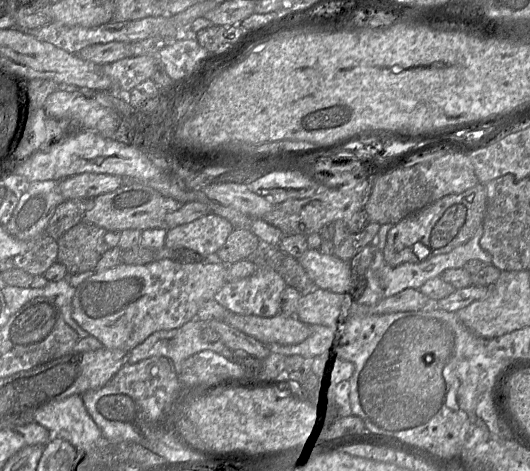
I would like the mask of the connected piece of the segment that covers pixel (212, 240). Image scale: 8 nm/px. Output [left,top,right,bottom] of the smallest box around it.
[165,212,233,261]

